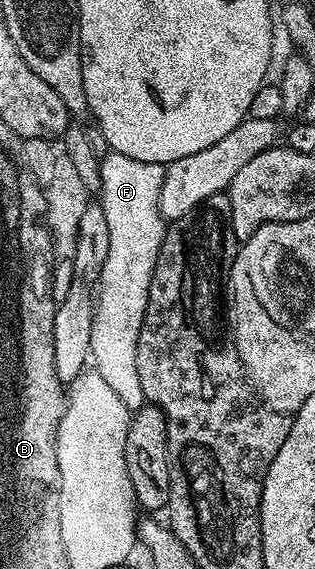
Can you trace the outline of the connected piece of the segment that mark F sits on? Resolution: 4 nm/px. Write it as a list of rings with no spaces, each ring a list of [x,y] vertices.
[[[110,152],[101,159],[102,176],[100,203],[104,217],[108,220],[109,249],[104,262],[102,276],[97,284],[94,323],[92,324],[90,358],[93,369],[112,387],[112,392],[130,411],[139,410],[146,404],[140,383],[140,372],[136,372],[136,344],[148,304],[148,288],[152,280],[154,265],[160,252],[160,244],[166,235],[167,223],[160,212],[160,192],[164,188],[166,166],[160,162],[132,160],[132,156]]]

